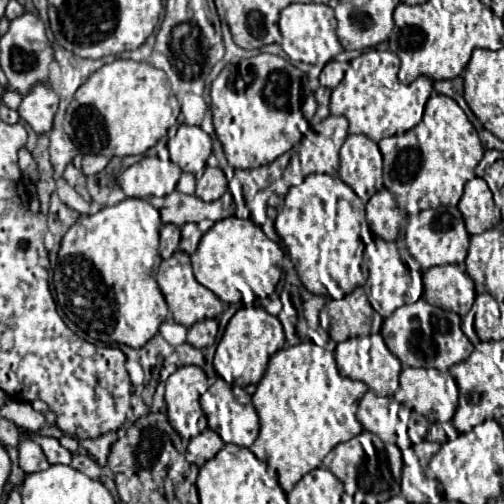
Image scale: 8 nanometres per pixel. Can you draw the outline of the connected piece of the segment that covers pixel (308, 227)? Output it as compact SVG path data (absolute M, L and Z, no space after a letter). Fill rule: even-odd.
M312 173L302 185L290 187L274 225L308 291L316 295L327 293L331 299L338 300L364 285L366 279L360 269L364 251L360 241L360 221L363 220L365 203L338 177Z

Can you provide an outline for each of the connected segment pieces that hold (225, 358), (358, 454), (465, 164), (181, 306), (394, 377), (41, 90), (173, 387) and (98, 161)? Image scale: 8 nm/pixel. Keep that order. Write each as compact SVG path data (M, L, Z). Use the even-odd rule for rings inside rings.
M244 305L230 319L230 323L218 343L216 357L214 357L214 369L227 383L238 385L238 387L258 383L266 371L270 357L276 351L280 351L284 347L284 343L286 343L286 339L284 339L282 323L278 321L278 317L266 313L262 307Z
M362 431L362 435L354 437L350 441L344 441L334 449L334 459L328 469L344 483L344 491L348 495L354 495L358 489L362 489L366 493L374 493L376 497L380 497L380 501L386 501L386 499L394 497L396 493L400 493L402 465L404 465L402 453L394 443L384 443L374 433Z
M438 93L428 99L424 119L412 131L382 139L378 145L384 157L384 187L408 215L440 205L456 205L484 155L480 137L466 113L454 99Z
M176 251L170 259L164 259L160 263L160 269L158 269L158 275L156 275L156 281L160 285L160 291L172 311L172 317L176 323L182 323L184 327L192 327L194 323L198 321L204 321L204 319L214 319L222 313L224 305L222 301L210 291L206 289L204 285L200 285L192 273L192 265L190 265L190 257L184 253L184 251Z
M380 333L354 337L344 341L344 343L338 343L334 355L336 355L336 363L338 363L340 375L364 381L372 391L376 391L376 395L392 397L394 391L398 389L398 375L400 375L402 365L398 361L398 357L394 357L388 351L388 347L386 347L386 343L384 343ZM356 357L360 357L360 359L356 359Z
M36 85L18 107L20 119L24 119L38 135L50 133L56 111L58 111L58 95L52 91L52 87L44 85Z
M196 365L180 367L166 381L166 403L170 425L190 439L207 427L207 419L200 405L198 383L206 379L206 373Z
M84 155L82 159L82 171L84 175L96 175L100 173L106 165L108 165L108 157L102 157L102 155Z

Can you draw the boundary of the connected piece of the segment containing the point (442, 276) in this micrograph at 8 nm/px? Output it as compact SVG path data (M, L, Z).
M465 264L430 267L424 273L424 295L428 303L464 317L474 303L476 291Z

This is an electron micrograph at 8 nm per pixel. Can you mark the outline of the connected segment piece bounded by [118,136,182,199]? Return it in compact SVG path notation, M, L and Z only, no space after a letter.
M165 136L144 154L142 161L120 175L118 181L126 197L164 197L176 189L182 171L170 161L167 143Z

